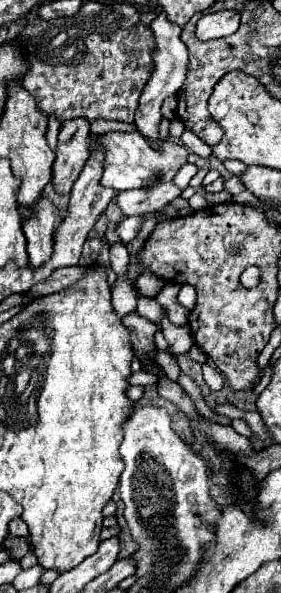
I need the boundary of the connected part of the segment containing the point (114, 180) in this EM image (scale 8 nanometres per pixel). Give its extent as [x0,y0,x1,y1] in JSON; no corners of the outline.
[89,130,187,192]

